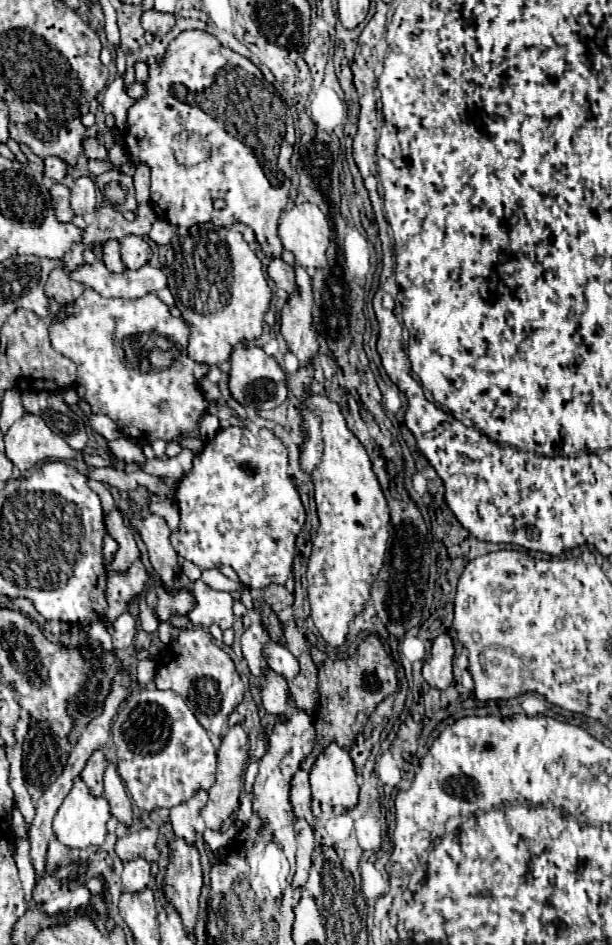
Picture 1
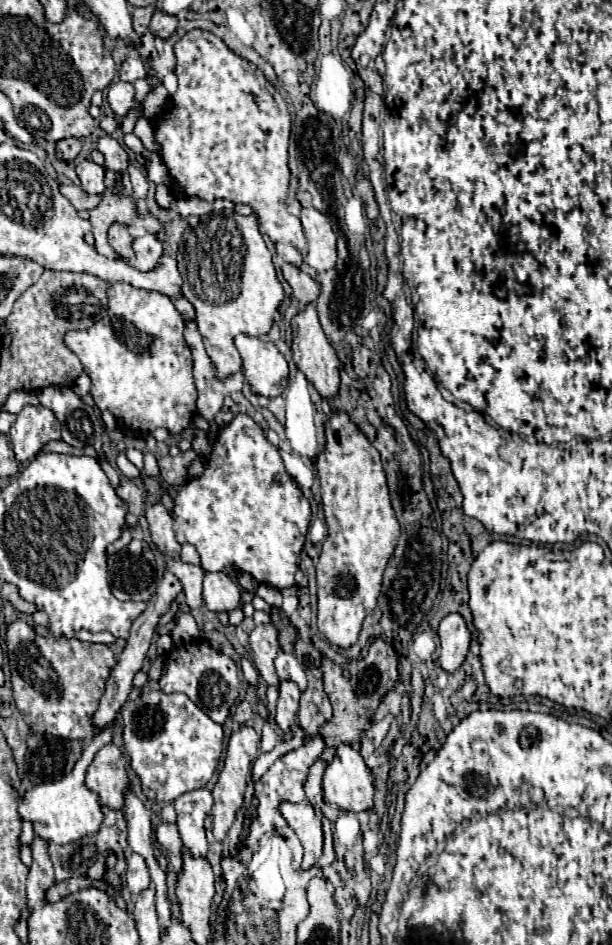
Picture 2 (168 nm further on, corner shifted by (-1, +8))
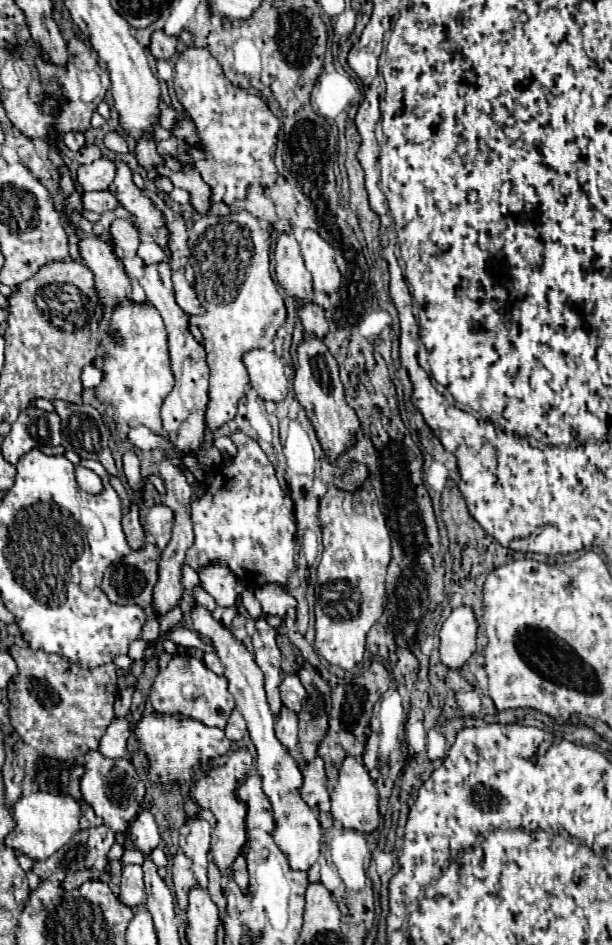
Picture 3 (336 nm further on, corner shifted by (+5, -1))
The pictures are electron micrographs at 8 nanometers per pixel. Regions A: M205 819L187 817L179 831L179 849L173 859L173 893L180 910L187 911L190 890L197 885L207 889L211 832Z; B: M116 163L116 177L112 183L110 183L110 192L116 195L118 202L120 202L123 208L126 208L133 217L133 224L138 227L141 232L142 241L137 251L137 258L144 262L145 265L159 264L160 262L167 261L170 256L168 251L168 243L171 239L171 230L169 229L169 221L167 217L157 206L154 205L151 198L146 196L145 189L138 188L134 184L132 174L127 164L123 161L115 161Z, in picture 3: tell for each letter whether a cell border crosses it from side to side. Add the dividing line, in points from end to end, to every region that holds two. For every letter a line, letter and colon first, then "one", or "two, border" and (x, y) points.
A: two, border (180, 849), (190, 861), (190, 869), (197, 884)
B: two, border (142, 238), (150, 238), (167, 257)

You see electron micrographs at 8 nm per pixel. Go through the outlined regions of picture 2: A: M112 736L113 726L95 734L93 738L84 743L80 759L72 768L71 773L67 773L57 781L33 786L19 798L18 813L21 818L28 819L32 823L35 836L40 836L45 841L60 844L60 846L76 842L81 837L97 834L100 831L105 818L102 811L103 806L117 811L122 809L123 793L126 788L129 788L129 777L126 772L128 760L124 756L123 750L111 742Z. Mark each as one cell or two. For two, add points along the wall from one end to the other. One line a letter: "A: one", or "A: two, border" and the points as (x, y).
A: two, border (111, 742), (104, 744), (93, 755), (84, 778), (85, 784), (99, 798), (102, 806)

